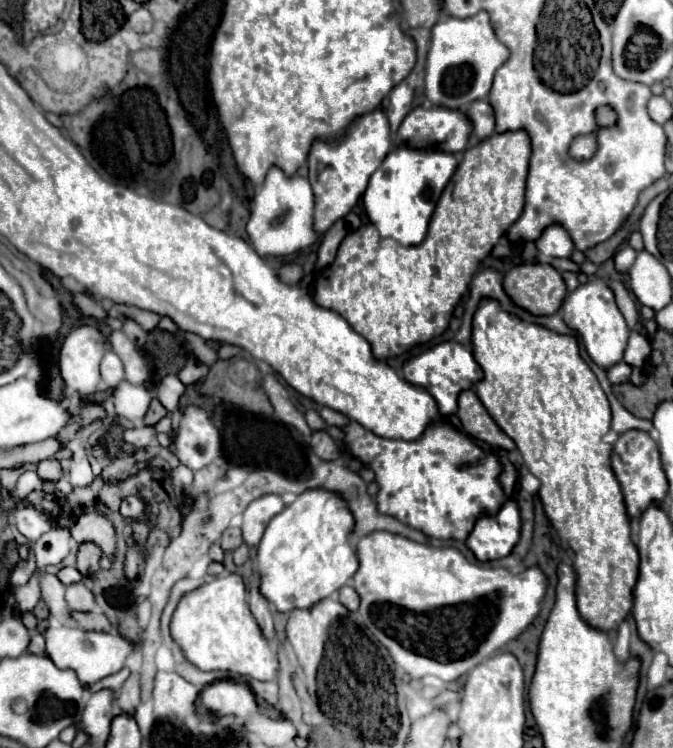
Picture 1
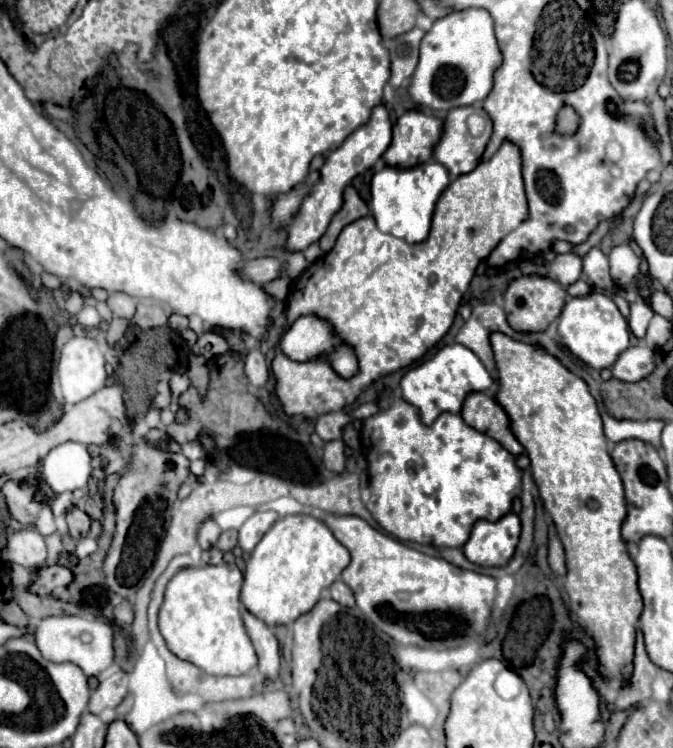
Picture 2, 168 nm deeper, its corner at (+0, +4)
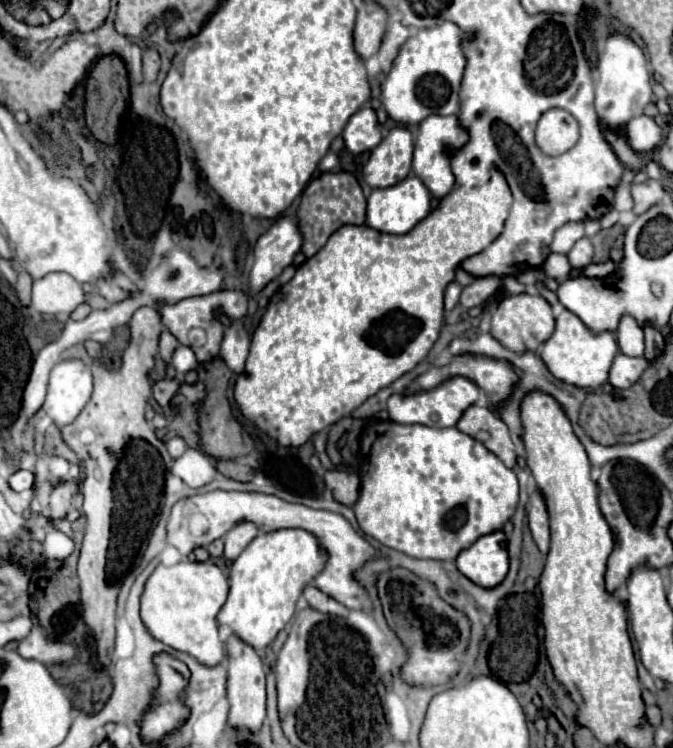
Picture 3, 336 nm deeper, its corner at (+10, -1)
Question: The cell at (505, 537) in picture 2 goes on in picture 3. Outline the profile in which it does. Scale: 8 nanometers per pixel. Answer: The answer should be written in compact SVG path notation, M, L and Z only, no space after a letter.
M502 530L480 536L456 558L458 570L484 588L500 584L508 572L506 536Z

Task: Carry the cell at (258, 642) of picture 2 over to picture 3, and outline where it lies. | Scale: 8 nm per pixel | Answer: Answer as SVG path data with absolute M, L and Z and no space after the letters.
M234 634L228 638L226 648L228 648L228 702L230 702L228 724L258 732L266 718L266 672L262 658L250 644L246 644Z

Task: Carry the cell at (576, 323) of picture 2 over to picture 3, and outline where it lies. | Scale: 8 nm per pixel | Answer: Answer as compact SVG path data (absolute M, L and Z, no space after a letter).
M562 310L562 314L556 318L556 330L542 344L542 352L540 352L548 370L558 380L580 386L580 388L602 386L608 380L608 370L610 370L616 354L618 354L618 344L616 344L614 332L604 330L604 332L596 334L570 310Z

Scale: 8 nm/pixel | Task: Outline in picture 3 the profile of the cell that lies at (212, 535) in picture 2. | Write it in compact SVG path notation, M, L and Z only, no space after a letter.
M214 490L214 492L184 498L172 508L172 514L170 514L170 520L168 520L168 542L172 546L176 546L184 556L188 556L194 548L198 548L198 546L206 548L216 538L222 538L234 524L238 524L242 520L254 522L264 532L272 532L272 530L280 530L280 528L304 528L304 530L312 532L330 556L324 570L322 570L322 574L318 574L314 584L322 592L330 594L332 598L336 598L338 602L342 602L350 610L362 610L366 614L372 612L370 594L360 582L356 582L354 574L366 562L380 558L380 552L374 546L370 546L368 540L364 540L350 526L350 522L346 518L342 518L340 514L336 514L336 512L314 510L314 508L308 508L308 506L302 506L302 504L292 504L292 502L282 500L282 498L268 496L268 494L258 494L258 492Z

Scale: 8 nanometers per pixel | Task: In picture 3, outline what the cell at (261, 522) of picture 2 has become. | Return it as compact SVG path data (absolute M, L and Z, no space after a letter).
M240 522L228 534L224 534L224 558L236 560L244 548L258 536L258 526L254 522Z

